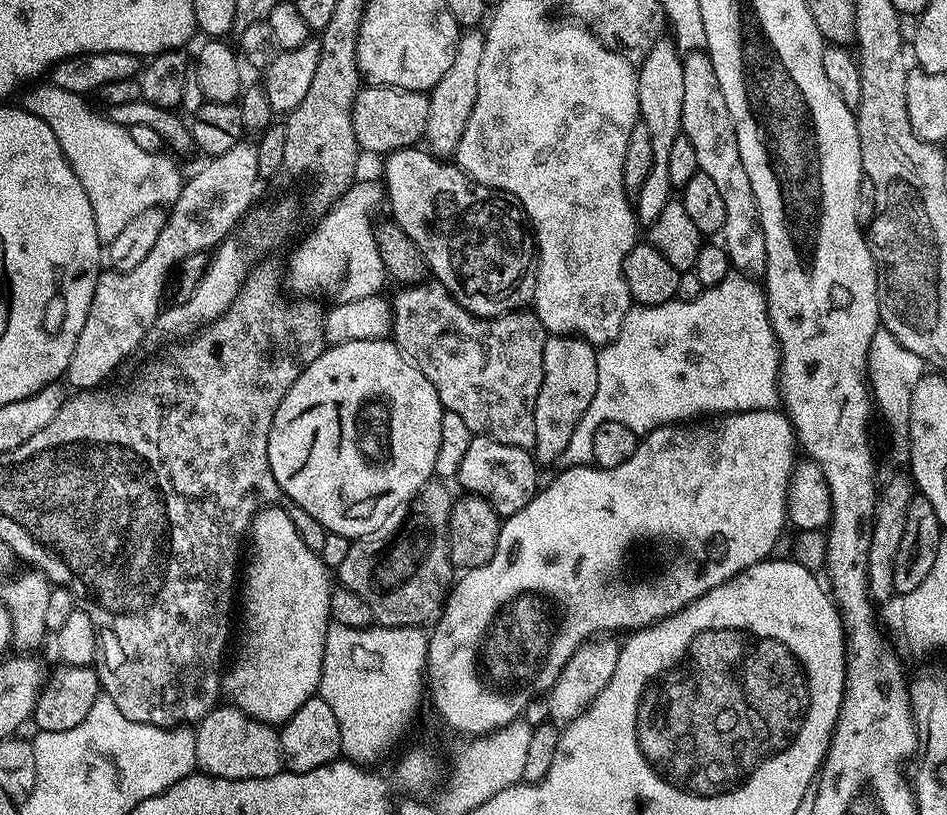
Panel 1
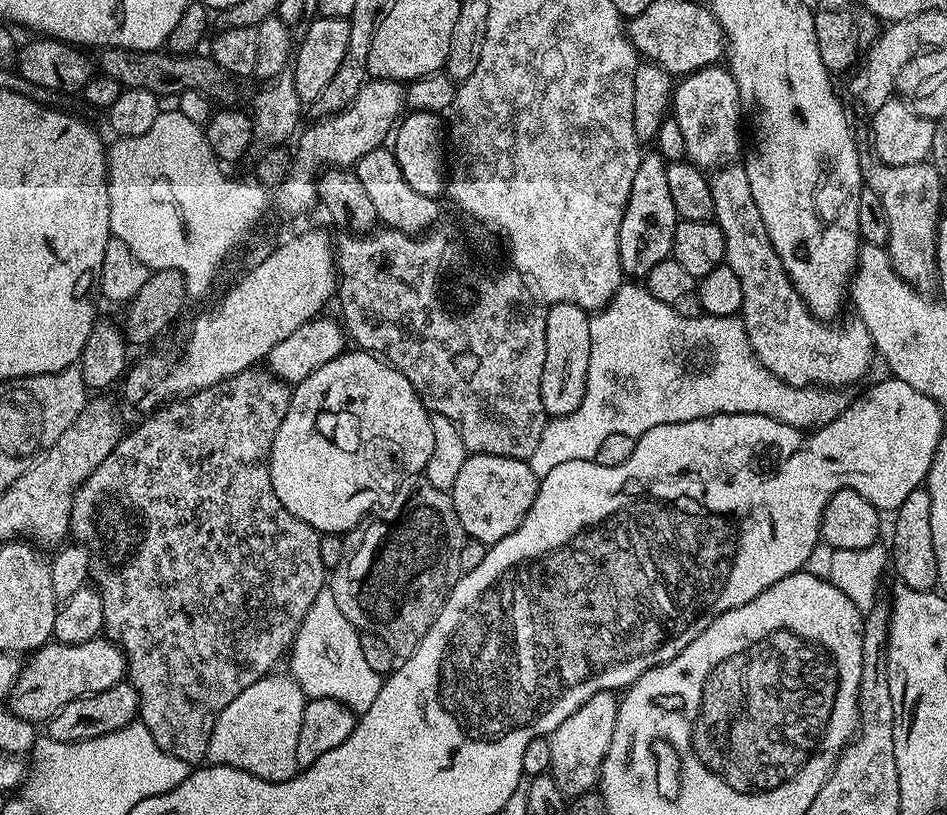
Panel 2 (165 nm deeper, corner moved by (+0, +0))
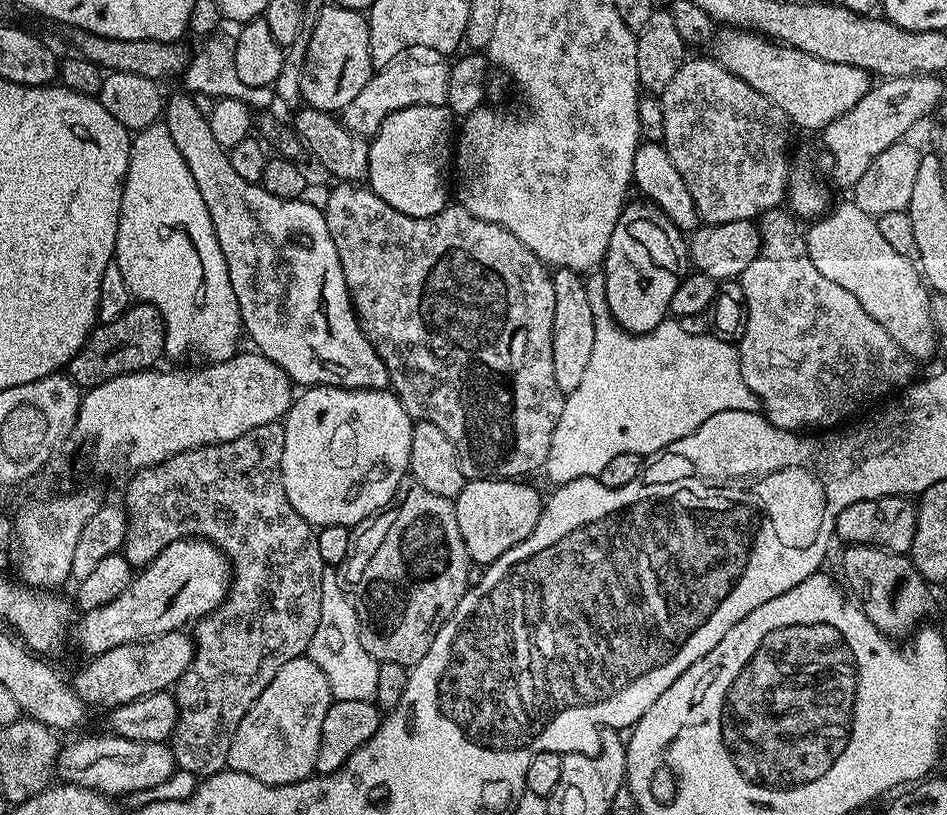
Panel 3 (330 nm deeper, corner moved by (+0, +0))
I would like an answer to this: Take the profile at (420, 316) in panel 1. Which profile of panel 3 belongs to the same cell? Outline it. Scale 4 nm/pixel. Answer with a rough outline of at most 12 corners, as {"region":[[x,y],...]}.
{"region":[[340,182],[322,211],[391,391],[465,481],[543,469],[548,265]]}

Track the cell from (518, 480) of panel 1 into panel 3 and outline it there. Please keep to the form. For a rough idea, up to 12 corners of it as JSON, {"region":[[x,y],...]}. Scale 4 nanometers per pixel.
{"region":[[520,478],[470,480],[455,498],[473,565],[538,526],[540,492]]}

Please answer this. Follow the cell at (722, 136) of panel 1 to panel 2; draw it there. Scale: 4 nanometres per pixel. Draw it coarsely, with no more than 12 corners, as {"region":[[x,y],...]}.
{"region":[[742,166],[710,180],[750,346],[795,388],[867,374],[858,318],[827,328],[792,284]]}

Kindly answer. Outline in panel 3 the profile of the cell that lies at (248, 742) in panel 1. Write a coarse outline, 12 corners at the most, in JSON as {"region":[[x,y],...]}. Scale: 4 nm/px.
{"region":[[305,654],[242,718],[228,768],[273,786],[316,772],[330,682]]}

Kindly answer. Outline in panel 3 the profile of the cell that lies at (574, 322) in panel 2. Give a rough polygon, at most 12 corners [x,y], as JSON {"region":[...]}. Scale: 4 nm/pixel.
{"region":[[552,272],[554,382],[573,392],[594,350],[581,273]]}

